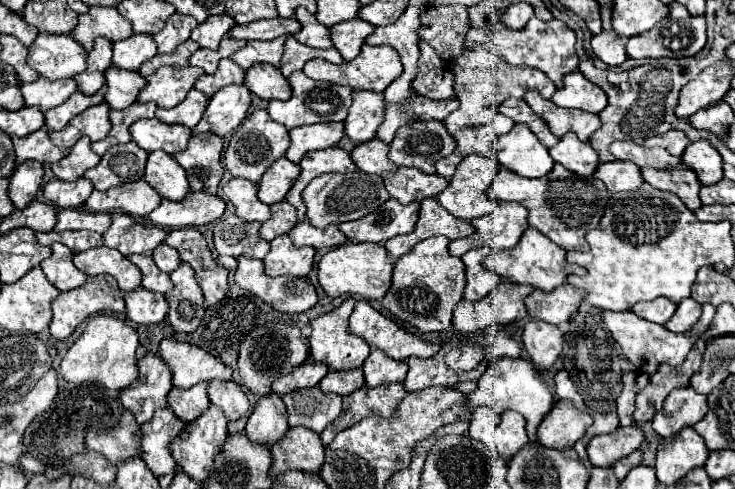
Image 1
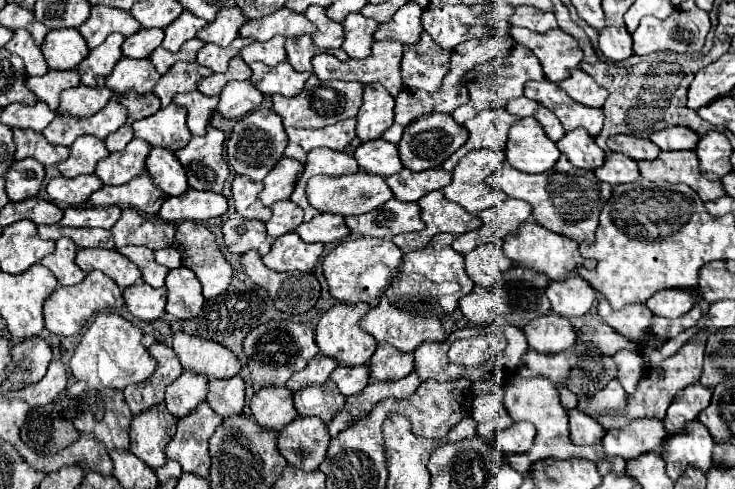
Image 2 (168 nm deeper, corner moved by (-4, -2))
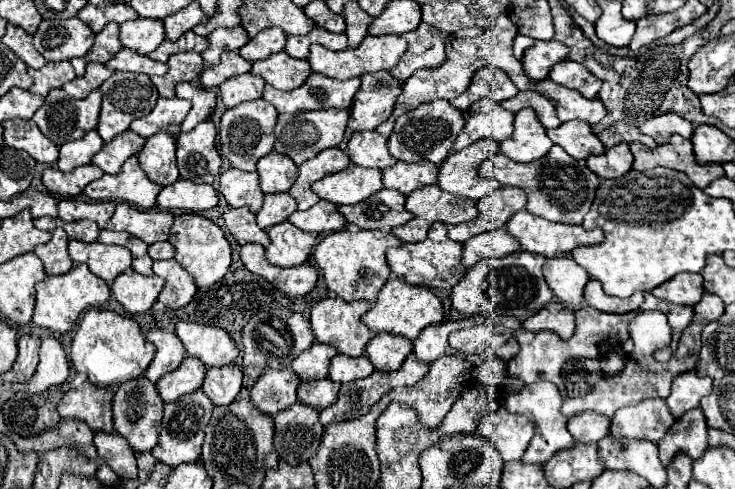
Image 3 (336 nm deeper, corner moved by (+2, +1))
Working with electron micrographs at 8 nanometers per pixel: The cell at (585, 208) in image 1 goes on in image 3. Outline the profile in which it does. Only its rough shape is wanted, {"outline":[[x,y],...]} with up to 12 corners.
{"outline":[[558,145],[516,163],[496,153],[480,175],[524,189],[528,213],[582,225],[600,177]]}

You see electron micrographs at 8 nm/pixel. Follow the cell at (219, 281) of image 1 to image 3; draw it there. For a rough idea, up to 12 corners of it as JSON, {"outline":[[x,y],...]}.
{"outline":[[194,213],[176,215],[168,241],[200,289],[232,261],[222,229]]}

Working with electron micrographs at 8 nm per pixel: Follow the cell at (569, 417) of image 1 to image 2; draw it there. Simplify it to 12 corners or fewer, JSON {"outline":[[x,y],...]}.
{"outline":[[574,408],[570,440],[598,444],[606,430],[588,414]]}

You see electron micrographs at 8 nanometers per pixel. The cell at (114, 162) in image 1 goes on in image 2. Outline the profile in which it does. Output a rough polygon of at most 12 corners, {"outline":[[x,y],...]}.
{"outline":[[134,138],[98,162],[104,184],[126,184],[144,170],[152,146]]}

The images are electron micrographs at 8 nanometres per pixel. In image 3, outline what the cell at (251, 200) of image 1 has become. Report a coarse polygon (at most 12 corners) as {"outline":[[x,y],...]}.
{"outline":[[230,167],[220,191],[230,207],[258,213],[264,193],[258,175]]}

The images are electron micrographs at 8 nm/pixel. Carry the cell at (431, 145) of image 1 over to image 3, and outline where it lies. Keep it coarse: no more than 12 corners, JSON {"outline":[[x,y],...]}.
{"outline":[[442,99],[396,121],[388,137],[404,163],[448,157],[464,119]]}

